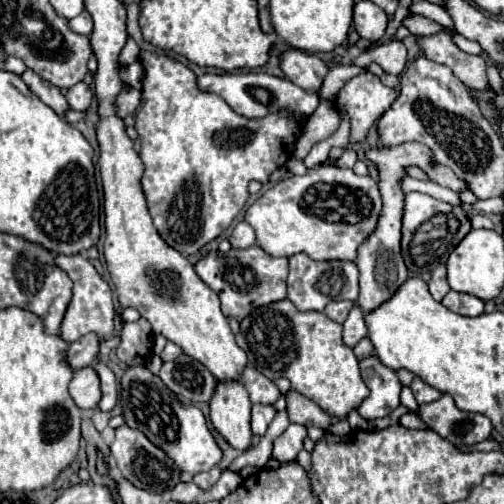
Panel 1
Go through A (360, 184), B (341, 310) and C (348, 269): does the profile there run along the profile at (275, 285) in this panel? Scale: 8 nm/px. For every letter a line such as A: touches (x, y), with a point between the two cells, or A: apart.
A: touches (268, 253)
B: apart
C: touches (286, 277)

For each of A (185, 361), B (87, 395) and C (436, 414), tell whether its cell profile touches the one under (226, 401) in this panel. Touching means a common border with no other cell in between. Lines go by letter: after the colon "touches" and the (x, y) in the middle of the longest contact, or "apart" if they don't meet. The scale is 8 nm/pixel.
A: touches (212, 393)
B: apart
C: apart

